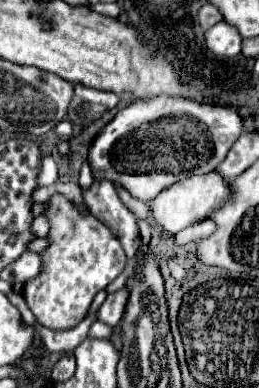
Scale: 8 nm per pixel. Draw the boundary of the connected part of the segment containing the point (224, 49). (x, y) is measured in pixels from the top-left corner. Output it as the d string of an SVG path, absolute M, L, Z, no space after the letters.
M225 20L209 28L205 32L205 40L207 40L207 48L219 56L237 56L241 52L241 42L243 42L237 28L233 28Z

